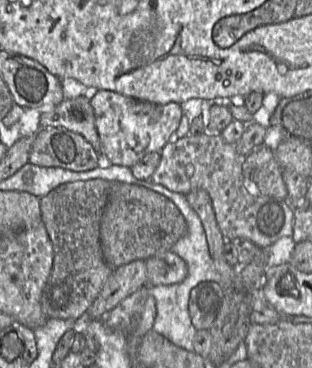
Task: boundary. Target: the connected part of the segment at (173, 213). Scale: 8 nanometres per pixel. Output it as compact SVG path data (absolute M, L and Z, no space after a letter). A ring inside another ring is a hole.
M113 182L100 221L100 244L105 262L113 269L170 251L188 231L177 206L165 196L135 184Z

